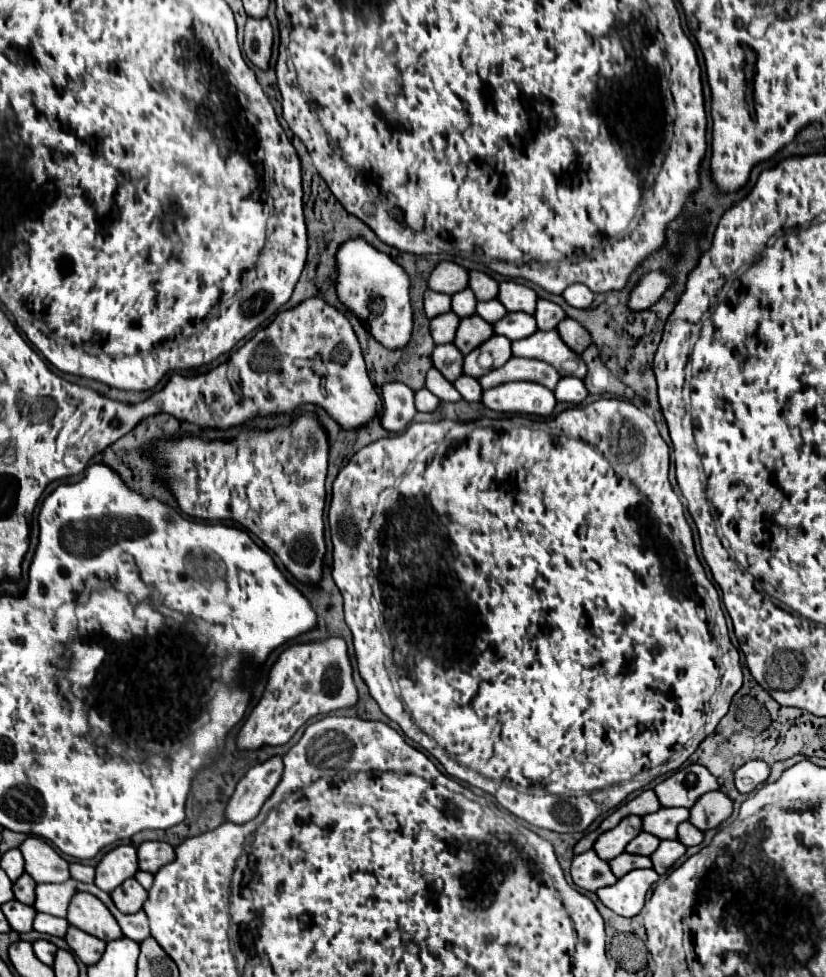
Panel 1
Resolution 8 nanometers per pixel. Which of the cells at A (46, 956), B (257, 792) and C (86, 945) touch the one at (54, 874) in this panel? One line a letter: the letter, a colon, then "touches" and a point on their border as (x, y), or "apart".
A: apart
B: apart
C: apart

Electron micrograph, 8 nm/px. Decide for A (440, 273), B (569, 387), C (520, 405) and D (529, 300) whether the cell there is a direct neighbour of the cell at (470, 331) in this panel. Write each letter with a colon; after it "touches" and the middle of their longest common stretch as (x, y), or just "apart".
A: apart
B: apart
C: apart
D: apart

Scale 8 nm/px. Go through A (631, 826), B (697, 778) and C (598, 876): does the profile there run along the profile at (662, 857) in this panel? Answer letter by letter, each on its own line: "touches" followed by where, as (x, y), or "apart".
A: apart
B: apart
C: apart

